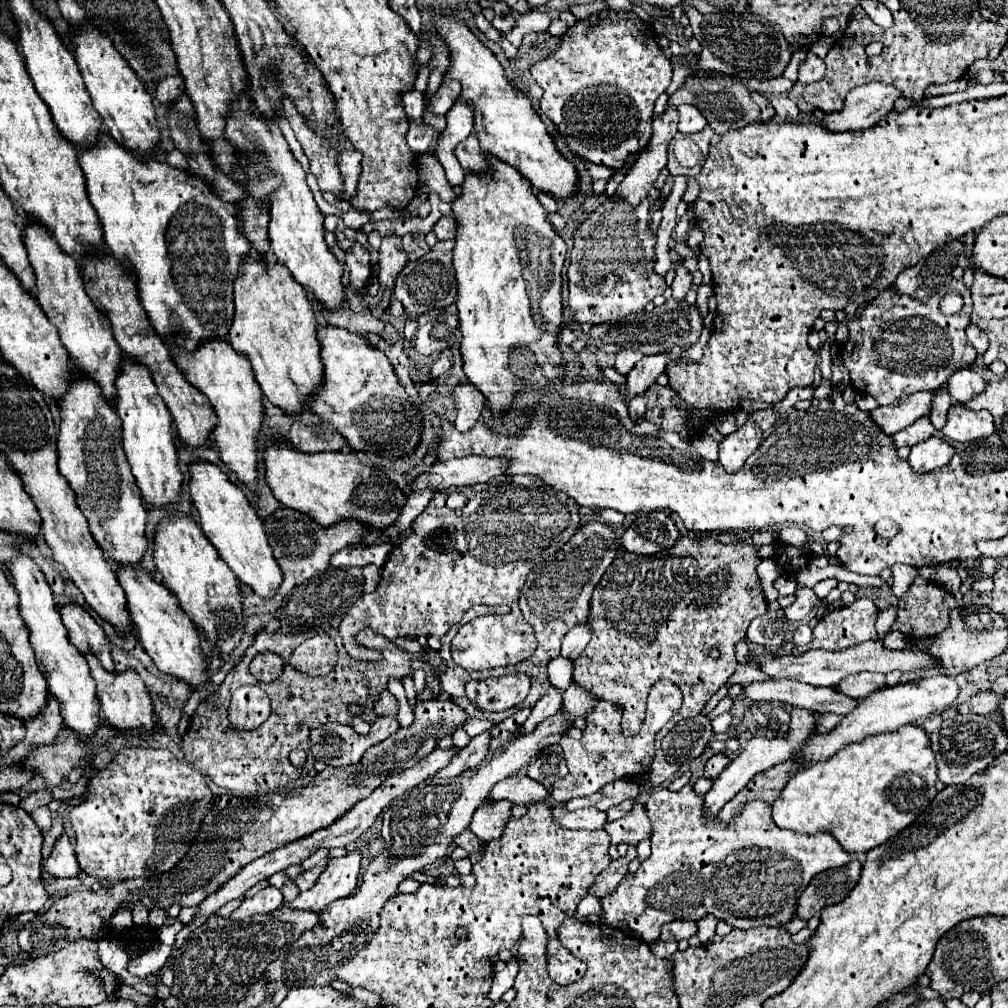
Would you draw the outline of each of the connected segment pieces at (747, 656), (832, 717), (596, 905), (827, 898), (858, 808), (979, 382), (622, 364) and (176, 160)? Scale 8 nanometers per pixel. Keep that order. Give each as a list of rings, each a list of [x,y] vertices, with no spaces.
[[[742,640],[736,646],[736,660],[738,660],[738,664],[756,662],[760,666],[760,670],[764,674],[772,676],[772,678],[792,678],[792,680],[806,682],[806,684],[812,684],[812,686],[834,686],[842,678],[846,678],[850,674],[860,674],[860,672],[880,672],[880,674],[888,674],[892,670],[912,672],[912,670],[918,670],[918,668],[932,668],[936,664],[936,660],[930,654],[920,652],[914,646],[894,652],[894,650],[888,650],[882,640],[868,640],[868,642],[862,642],[858,646],[840,650],[840,652],[808,650],[802,656],[792,656],[790,654],[790,656],[760,656],[760,658],[752,656],[748,644],[745,640]]]
[[[826,714],[824,716],[824,728],[822,728],[822,724],[818,724],[818,732],[822,734],[828,734],[828,732],[832,732],[838,724],[842,722],[842,716],[836,716],[836,714]]]
[[[586,896],[576,908],[576,916],[584,918],[588,914],[596,914],[596,910],[600,910],[600,900],[596,900],[594,896]]]
[[[852,860],[842,868],[820,872],[816,876],[816,884],[812,880],[802,892],[796,914],[804,920],[810,920],[814,916],[820,916],[822,908],[842,902],[856,886],[860,878],[860,870],[862,870],[860,860]]]
[[[906,724],[894,732],[844,746],[832,758],[794,774],[772,802],[772,820],[778,828],[798,834],[830,832],[842,850],[862,856],[924,812],[936,796],[936,780],[936,760],[928,734],[920,726]]]
[[[970,368],[956,370],[950,378],[950,382],[946,382],[946,388],[948,388],[954,402],[972,400],[974,396],[978,396],[984,390],[984,386],[986,386],[986,382],[982,380],[982,376]]]
[[[622,350],[622,352],[618,352],[616,354],[616,370],[620,372],[620,374],[628,374],[630,370],[632,370],[632,366],[636,366],[640,360],[642,360],[642,352],[638,352],[638,350]]]
[[[176,148],[168,154],[167,164],[179,170],[188,169],[187,156]]]

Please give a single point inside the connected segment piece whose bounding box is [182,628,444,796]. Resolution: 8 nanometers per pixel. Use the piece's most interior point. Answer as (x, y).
(243, 762)

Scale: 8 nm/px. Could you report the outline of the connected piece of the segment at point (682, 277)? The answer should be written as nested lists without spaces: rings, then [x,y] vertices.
[[[680,266],[678,270],[676,270],[676,278],[674,278],[674,282],[672,282],[672,298],[674,300],[684,300],[684,296],[686,296],[686,292],[690,290],[690,286],[692,286],[692,276],[688,274],[688,270],[684,268],[684,266]]]

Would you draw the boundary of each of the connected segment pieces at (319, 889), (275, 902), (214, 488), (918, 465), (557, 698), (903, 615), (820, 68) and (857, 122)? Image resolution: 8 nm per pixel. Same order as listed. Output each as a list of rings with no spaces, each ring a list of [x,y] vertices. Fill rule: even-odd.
[[[352,850],[342,858],[330,860],[326,870],[316,880],[316,884],[310,890],[300,892],[300,896],[294,902],[284,902],[284,906],[296,910],[322,912],[330,902],[350,896],[358,882],[360,860],[362,860],[360,850]]]
[[[266,886],[264,890],[260,890],[256,896],[246,898],[230,916],[228,920],[242,920],[242,918],[250,918],[254,914],[270,914],[276,908],[280,908],[282,904],[282,894],[278,888],[274,886]]]
[[[196,462],[192,464],[190,494],[192,504],[196,506],[200,516],[202,532],[214,544],[218,556],[232,568],[240,582],[252,588],[254,594],[258,594],[264,600],[270,600],[282,584],[282,572],[278,562],[274,560],[262,520],[248,504],[244,492],[238,486],[230,484],[226,474],[218,466],[212,466],[208,462]]]
[[[932,436],[932,438],[912,446],[908,464],[916,472],[932,472],[936,468],[946,466],[954,454],[956,454],[956,450],[944,438]]]
[[[550,688],[538,702],[536,706],[532,708],[532,714],[530,718],[520,726],[520,734],[526,734],[526,732],[532,732],[536,728],[536,724],[540,724],[544,718],[556,714],[562,706],[562,690],[558,688]]]
[[[916,576],[914,584],[908,588],[908,592],[898,602],[898,620],[894,622],[894,630],[900,630],[910,640],[932,638],[936,634],[940,634],[942,630],[946,630],[946,626],[950,622],[948,616],[955,606],[956,600],[950,592],[946,592],[942,586],[930,582],[922,576]]]
[[[808,52],[804,62],[800,64],[798,68],[798,82],[800,84],[812,84],[812,82],[818,82],[824,78],[824,60],[818,58],[814,52]]]
[[[870,82],[848,92],[844,110],[828,114],[822,122],[826,130],[846,132],[846,130],[866,130],[874,126],[882,116],[886,116],[902,92],[894,86],[882,82]]]

